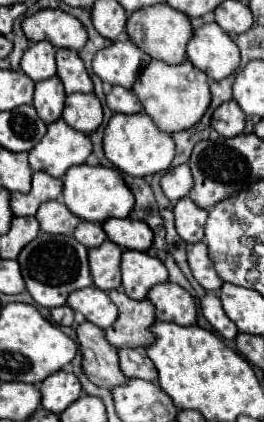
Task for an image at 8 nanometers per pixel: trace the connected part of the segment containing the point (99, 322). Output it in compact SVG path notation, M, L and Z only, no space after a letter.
M88 286L82 290L76 290L68 296L68 304L84 314L84 318L96 326L100 326L102 330L106 330L108 326L114 324L116 316L118 316L118 308L116 304L110 300L108 292L96 288L96 286Z

